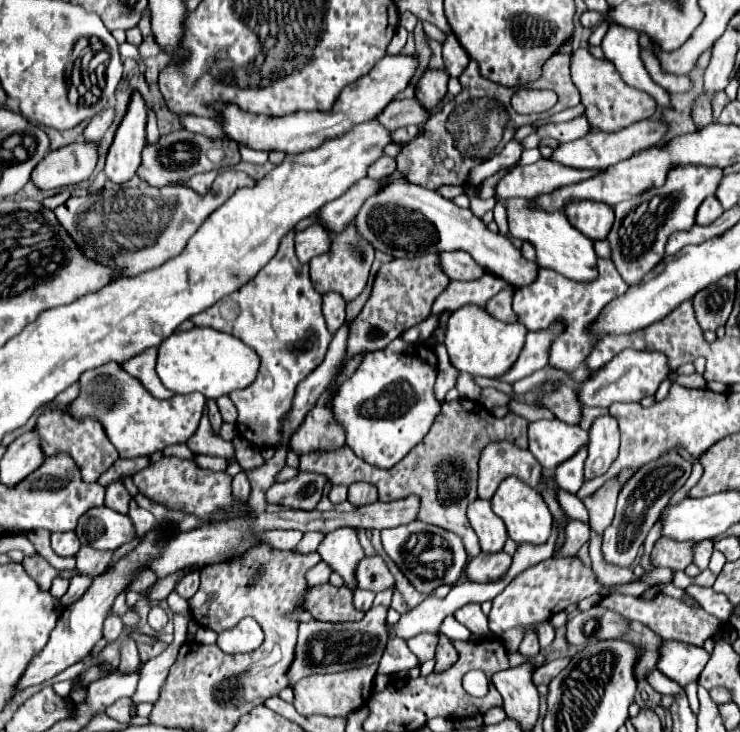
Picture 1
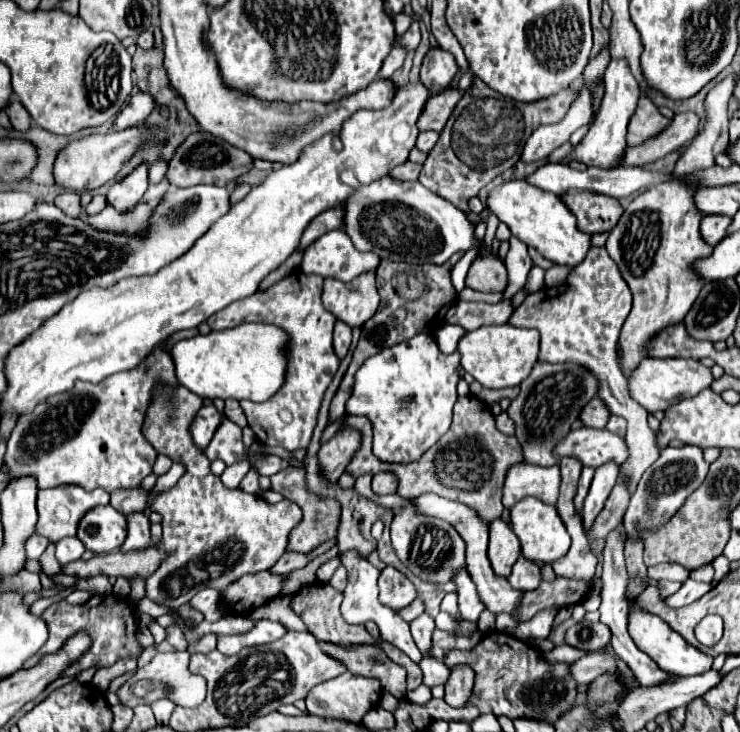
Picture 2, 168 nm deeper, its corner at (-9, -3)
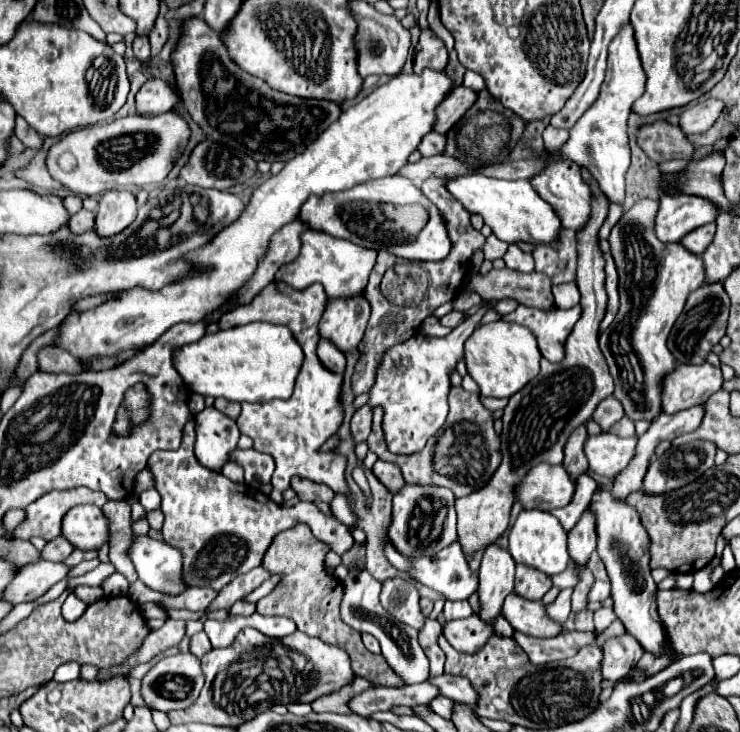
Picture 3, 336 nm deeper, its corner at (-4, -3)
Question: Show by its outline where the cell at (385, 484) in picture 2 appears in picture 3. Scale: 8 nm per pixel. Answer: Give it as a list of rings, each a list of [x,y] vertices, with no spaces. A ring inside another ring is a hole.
[[[378,460],[372,470],[374,470],[374,474],[380,478],[380,482],[382,482],[392,494],[396,494],[396,490],[400,490],[400,488],[406,484],[404,478],[402,478],[402,470],[400,470],[396,464],[392,464],[392,462]]]

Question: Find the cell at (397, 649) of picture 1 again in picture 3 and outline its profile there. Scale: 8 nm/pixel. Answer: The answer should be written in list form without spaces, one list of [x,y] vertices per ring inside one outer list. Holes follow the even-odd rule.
[[[442,674],[436,678],[428,678],[434,686],[440,686],[442,696],[466,704],[470,708],[478,706],[478,692],[472,688],[472,684],[468,682],[468,678],[462,676],[450,676],[450,674]]]

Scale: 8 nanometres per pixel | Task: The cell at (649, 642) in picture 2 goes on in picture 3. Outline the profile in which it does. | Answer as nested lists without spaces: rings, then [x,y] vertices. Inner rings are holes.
[[[602,488],[592,494],[592,514],[596,522],[598,536],[598,554],[606,566],[606,572],[612,582],[612,600],[614,612],[624,622],[626,632],[642,642],[646,652],[662,654],[668,650],[664,642],[664,628],[656,612],[656,582],[650,576],[650,536],[640,522],[640,514],[626,500],[616,498],[610,490]]]

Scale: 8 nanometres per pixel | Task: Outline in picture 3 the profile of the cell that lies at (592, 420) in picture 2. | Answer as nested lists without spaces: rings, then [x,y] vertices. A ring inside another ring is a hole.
[[[610,396],[610,398],[606,398],[604,402],[600,402],[600,406],[594,410],[592,420],[598,422],[600,428],[606,432],[606,430],[608,430],[612,424],[616,424],[622,416],[624,416],[622,404],[620,404],[614,396]]]

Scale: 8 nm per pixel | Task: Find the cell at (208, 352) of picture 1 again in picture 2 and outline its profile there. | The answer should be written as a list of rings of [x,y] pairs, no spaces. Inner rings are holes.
[[[241,324],[227,330],[197,334],[177,342],[169,354],[175,364],[175,378],[181,386],[201,398],[235,398],[235,400],[269,400],[285,378],[285,332],[271,324]]]

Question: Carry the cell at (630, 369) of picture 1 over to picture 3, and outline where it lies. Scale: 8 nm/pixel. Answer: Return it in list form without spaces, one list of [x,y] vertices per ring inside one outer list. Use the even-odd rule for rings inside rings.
[[[712,364],[684,366],[668,374],[664,380],[664,412],[674,414],[684,408],[706,402],[724,384],[722,370]]]

